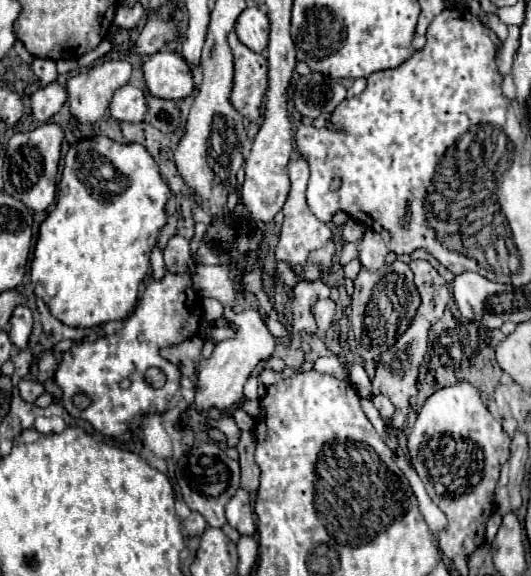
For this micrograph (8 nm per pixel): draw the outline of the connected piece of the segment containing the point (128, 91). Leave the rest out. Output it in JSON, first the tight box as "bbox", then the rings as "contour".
{"bbox":[109,85,147,123],"contour":[[[125,85],[115,91],[111,105],[109,105],[109,117],[113,121],[129,121],[129,123],[139,123],[143,121],[147,113],[147,101],[143,89]]]}

